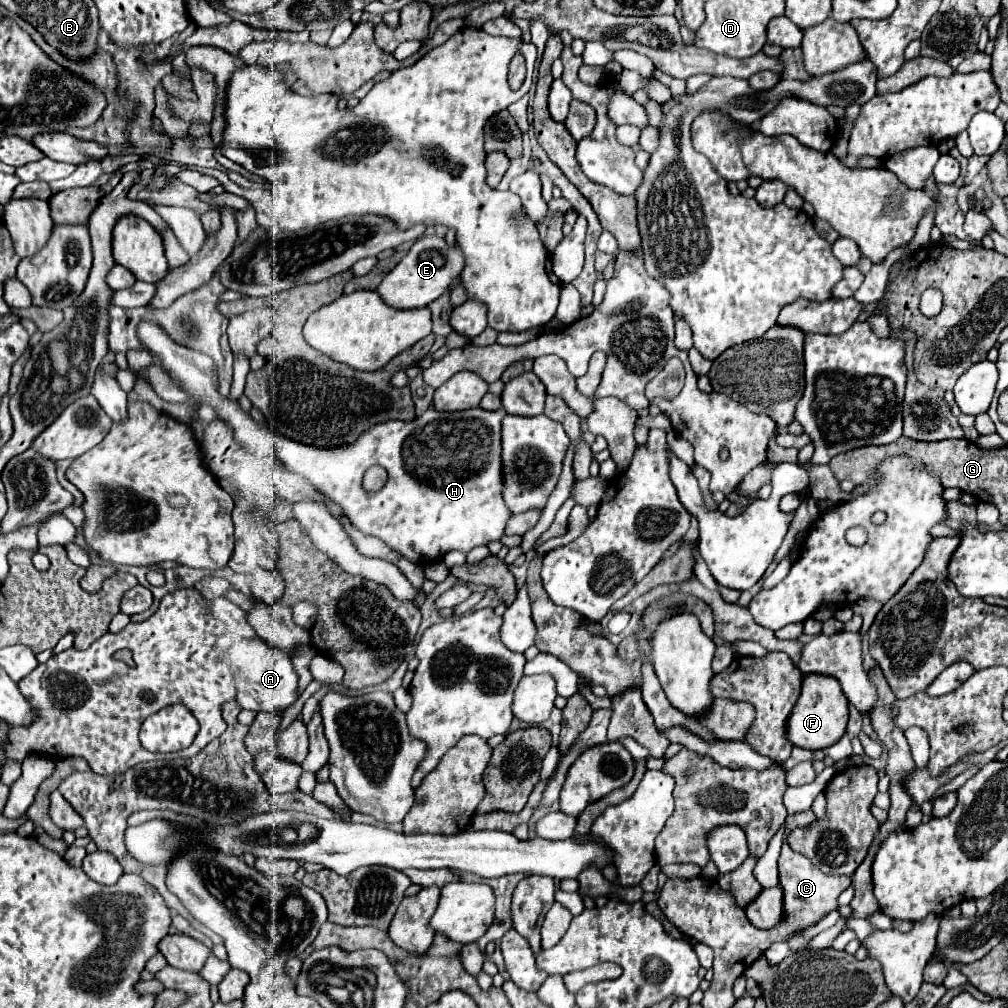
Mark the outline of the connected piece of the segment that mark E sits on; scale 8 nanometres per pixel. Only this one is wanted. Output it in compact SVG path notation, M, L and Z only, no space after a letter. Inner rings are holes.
M421 236L407 256L383 278L377 288L381 300L391 308L421 308L437 300L449 286L459 280L463 270L463 254L457 246L449 248L439 236Z

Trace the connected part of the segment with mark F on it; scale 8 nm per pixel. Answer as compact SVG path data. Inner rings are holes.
M807 674L803 678L801 696L787 722L787 738L793 746L807 750L821 750L835 744L843 734L849 720L849 702L843 696L839 680L825 674Z

